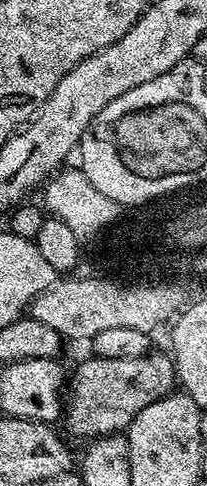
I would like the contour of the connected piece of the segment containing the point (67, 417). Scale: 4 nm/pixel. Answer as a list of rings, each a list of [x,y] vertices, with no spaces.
[[[150,352],[143,356],[135,356],[131,360],[107,360],[106,358],[99,358],[96,356],[89,356],[89,359],[78,368],[77,371],[72,371],[71,383],[67,388],[67,401],[63,406],[63,423],[73,434],[78,434],[79,437],[85,438],[84,440],[92,440],[99,438],[103,434],[120,434],[128,431],[131,420],[135,420],[135,416],[139,416],[139,412],[143,412],[143,408],[147,408],[147,404],[155,404],[155,400],[159,400],[163,396],[167,396],[174,389],[177,382],[177,373],[173,371],[173,360],[168,353],[156,354],[156,352]]]

